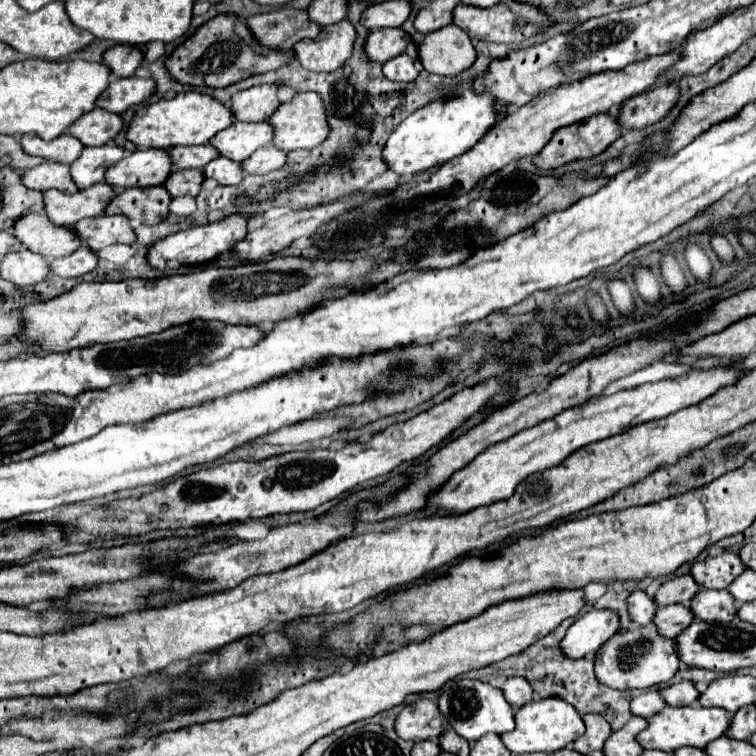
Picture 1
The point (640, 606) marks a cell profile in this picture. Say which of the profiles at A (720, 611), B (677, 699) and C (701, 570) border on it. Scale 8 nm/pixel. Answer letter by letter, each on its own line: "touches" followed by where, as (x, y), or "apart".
A: apart
B: apart
C: apart

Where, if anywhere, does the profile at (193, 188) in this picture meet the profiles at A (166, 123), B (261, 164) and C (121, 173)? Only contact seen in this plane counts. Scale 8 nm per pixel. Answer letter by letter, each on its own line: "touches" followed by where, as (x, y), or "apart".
A: apart
B: apart
C: touches (167, 176)

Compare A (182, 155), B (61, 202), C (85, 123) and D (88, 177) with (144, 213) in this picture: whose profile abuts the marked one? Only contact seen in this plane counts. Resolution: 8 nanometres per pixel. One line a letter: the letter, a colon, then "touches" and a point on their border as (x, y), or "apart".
A: apart
B: touches (110, 201)
C: apart
D: apart

